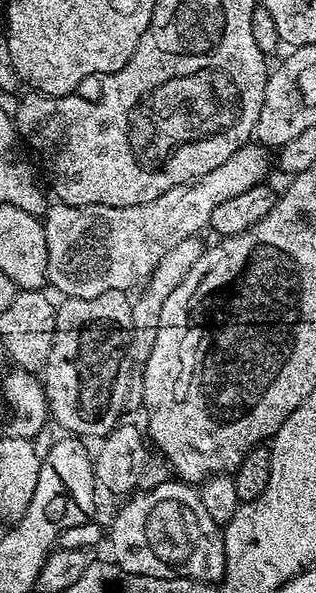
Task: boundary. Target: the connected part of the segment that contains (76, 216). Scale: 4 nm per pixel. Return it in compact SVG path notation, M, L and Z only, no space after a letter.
M249 144L238 148L230 160L225 160L214 168L214 172L206 172L206 176L198 176L193 182L184 186L175 186L162 196L150 200L146 204L133 206L103 206L90 204L89 206L71 206L57 201L49 205L42 221L46 232L46 250L48 252L48 282L50 286L64 298L93 298L102 296L102 292L111 290L131 291L131 286L141 278L147 279L155 266L162 260L162 256L170 251L179 241L187 237L199 235L209 229L208 221L218 204L239 196L250 188L261 185L268 174L269 147L263 144Z

